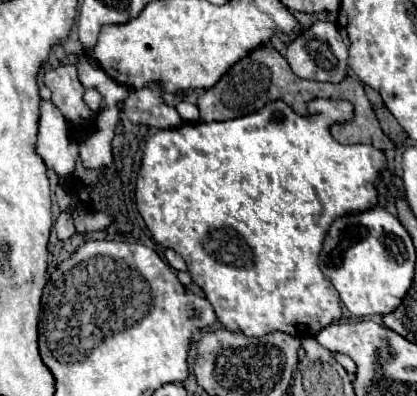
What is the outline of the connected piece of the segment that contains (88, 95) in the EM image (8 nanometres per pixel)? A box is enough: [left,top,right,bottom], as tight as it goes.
[84,90,102,120]

